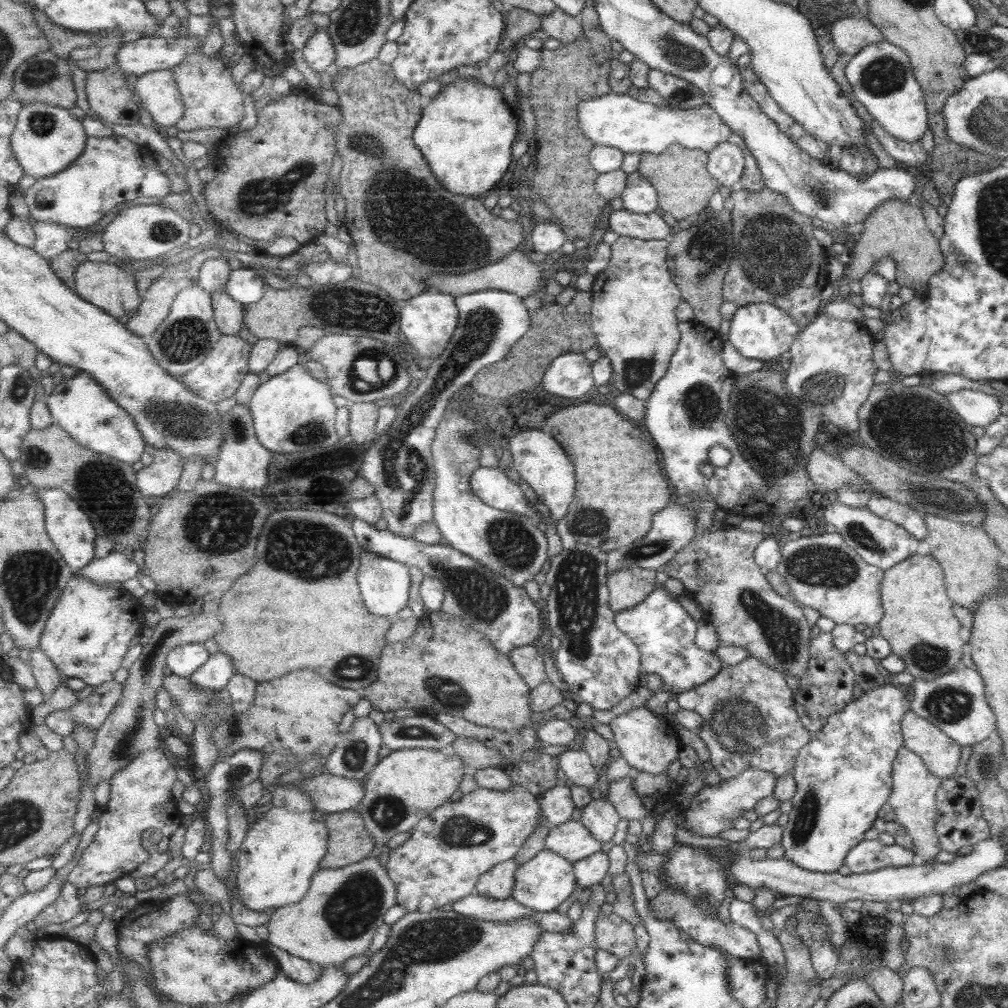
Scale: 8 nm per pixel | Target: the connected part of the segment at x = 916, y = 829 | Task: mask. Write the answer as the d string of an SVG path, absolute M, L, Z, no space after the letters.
M899 748L891 764L892 786L887 802L895 812L895 822L903 826L913 843L913 854L921 864L933 864L933 857L940 851L940 846L933 832L935 825L935 793L941 778L931 774L917 754Z

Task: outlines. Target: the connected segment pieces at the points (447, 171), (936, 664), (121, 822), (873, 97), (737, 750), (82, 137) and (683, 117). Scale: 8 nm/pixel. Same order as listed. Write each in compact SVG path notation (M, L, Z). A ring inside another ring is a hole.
M458 77L457 81L443 86L441 93L434 99L426 102L422 119L415 128L414 139L431 169L448 190L455 194L482 198L493 192L494 186L501 181L515 160L511 148L513 142L520 138L520 126L517 99L515 103L508 104L503 98L503 92L494 85L487 86L480 79Z
M915 552L884 570L880 584L880 600L883 614L877 623L879 635L889 643L890 651L903 659L905 670L912 677L919 681L934 680L960 664L961 646L964 641L957 633L960 628L959 622L951 611L952 602L945 592L941 567L929 553L919 555Z
M163 750L141 752L127 768L119 770L111 778L110 800L99 817L99 829L93 841L68 874L68 882L76 888L88 888L113 883L118 878L134 873L134 870L149 860L149 850L143 846L143 834L151 828L160 830L162 839L157 844L158 852L167 852L171 834L182 826L183 814L173 797L173 784L177 772L173 762Z
M885 40L860 49L844 67L853 96L887 134L905 142L915 142L929 129L923 91L911 72L907 54Z
M747 656L733 665L723 664L718 675L698 687L679 693L677 700L681 708L701 715L704 723L696 733L709 752L707 766L715 769L721 779L735 778L751 767L770 772L775 778L792 773L799 748L811 737L798 720L792 692L787 687L784 676L755 657Z
M34 102L23 104L11 140L25 173L42 179L57 175L59 171L71 166L86 151L89 137L83 121L71 114L68 108Z
M609 93L595 100L579 102L579 121L579 127L596 145L615 147L624 153L661 154L671 145L680 144L709 154L718 144L734 135L729 125L707 104L691 109L671 104L659 106L619 93Z

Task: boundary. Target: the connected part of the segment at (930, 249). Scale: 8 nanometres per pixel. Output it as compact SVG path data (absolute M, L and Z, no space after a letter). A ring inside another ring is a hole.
M887 200L875 206L864 218L863 229L849 248L851 260L845 265L840 282L859 280L875 262L887 257L894 260L894 280L897 284L911 288L915 297L923 297L927 293L929 277L943 266L938 241L927 229L917 204Z

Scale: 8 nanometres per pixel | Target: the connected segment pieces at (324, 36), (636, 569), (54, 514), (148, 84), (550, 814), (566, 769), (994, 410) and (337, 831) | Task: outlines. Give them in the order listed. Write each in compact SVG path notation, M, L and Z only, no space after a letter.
M324 26L310 38L302 51L308 66L317 73L330 72L336 64L336 51L332 38Z
M635 565L610 573L610 605L617 611L633 608L641 604L647 595L659 588L657 569Z
M40 488L38 494L46 508L46 528L49 537L62 553L63 559L77 572L95 559L95 538L98 536L90 515L82 505L70 497L62 488Z
M153 71L137 77L134 92L140 104L153 115L162 129L176 126L186 115L186 104L175 73Z
M564 784L554 786L541 796L542 809L550 826L569 822L575 812L571 788Z
M565 747L558 756L560 768L572 782L582 787L595 787L599 780L599 772L583 747L577 749Z
M959 390L959 392L953 392L952 394L947 394L944 397L947 403L953 409L956 416L962 422L965 422L969 427L987 427L989 422L994 422L996 419L1000 418L999 406L1000 402L997 398L989 396L989 394L983 394L983 392L975 390Z
M358 808L328 813L325 823L330 829L330 849L322 860L321 869L344 868L375 852L375 836L367 830Z

